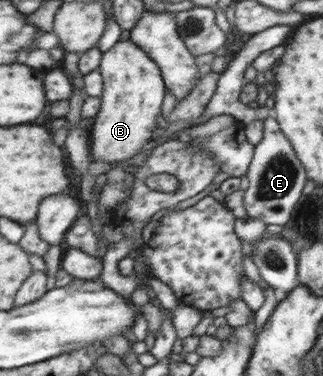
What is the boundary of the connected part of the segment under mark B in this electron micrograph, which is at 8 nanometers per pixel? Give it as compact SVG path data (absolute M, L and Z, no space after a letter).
M118 40L116 44L107 50L107 52L101 54L101 60L97 66L97 70L99 73L101 73L102 78L102 91L99 96L99 110L95 113L95 116L93 117L93 123L89 125L88 128L88 136L89 136L89 142L88 142L88 152L91 152L91 156L93 156L93 159L91 159L90 162L105 162L105 164L109 164L109 168L117 168L122 170L127 170L127 160L131 160L129 156L135 156L135 154L139 154L139 150L151 140L151 134L153 134L153 130L157 128L157 116L159 116L159 112L161 112L161 100L163 100L163 92L165 92L166 88L163 88L163 82L161 82L161 74L160 74L160 68L157 66L155 62L151 58L149 58L147 55L144 54L143 51L140 50L139 47L135 47L130 40L123 41Z

